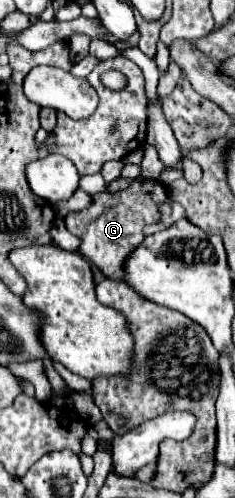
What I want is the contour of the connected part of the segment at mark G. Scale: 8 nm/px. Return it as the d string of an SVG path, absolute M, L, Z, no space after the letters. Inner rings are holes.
M135 179L125 191L119 193L97 193L87 209L69 213L67 227L73 235L81 239L79 253L95 263L107 277L119 279L123 259L143 241L143 229L147 225L155 225L161 221L159 203L167 201L167 189L161 181L141 181Z

